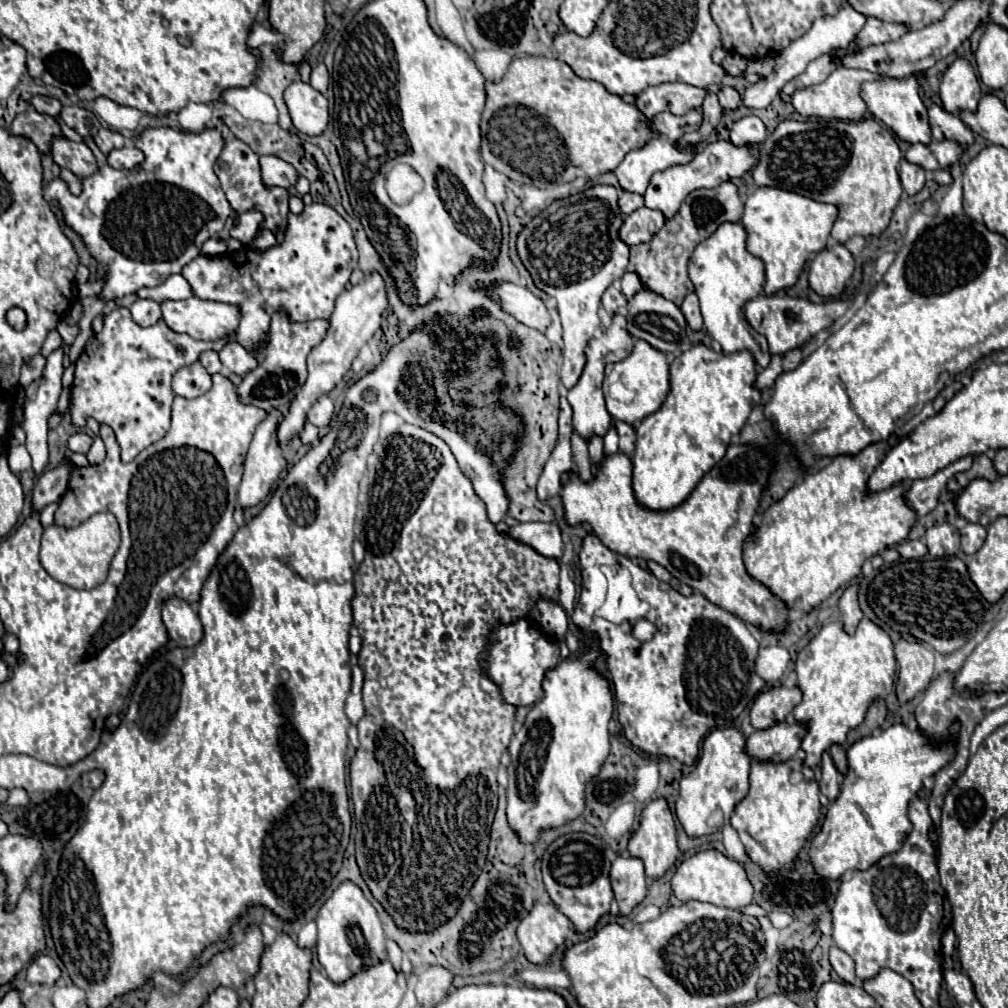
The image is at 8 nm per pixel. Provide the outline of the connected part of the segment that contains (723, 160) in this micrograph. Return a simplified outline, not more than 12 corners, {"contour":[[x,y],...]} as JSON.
{"contour":[[709,143],[687,165],[653,173],[645,207],[673,219],[695,189],[741,177],[757,145]]}

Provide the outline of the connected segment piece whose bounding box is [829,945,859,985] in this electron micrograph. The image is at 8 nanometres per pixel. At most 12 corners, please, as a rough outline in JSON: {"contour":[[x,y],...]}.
{"contour":[[833,945],[829,951],[835,973],[849,985],[859,985],[855,963]]}

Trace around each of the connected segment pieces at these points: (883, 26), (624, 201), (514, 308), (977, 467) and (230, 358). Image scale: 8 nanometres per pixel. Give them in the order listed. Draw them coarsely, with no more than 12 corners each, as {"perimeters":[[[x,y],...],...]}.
{"perimeters":[[[867,17],[857,47],[899,39],[907,27]],[[619,193],[619,209],[623,215],[643,207],[641,195]],[[497,285],[493,295],[517,321],[543,333],[545,303],[527,287]],[[987,455],[973,459],[973,475],[987,481],[997,479]],[[235,341],[219,351],[231,373],[247,375],[257,367],[255,355]]]}

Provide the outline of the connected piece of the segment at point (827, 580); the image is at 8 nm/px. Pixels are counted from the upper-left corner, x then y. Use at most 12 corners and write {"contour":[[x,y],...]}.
{"contour":[[897,441],[837,455],[763,513],[743,561],[809,611],[907,539]]}

